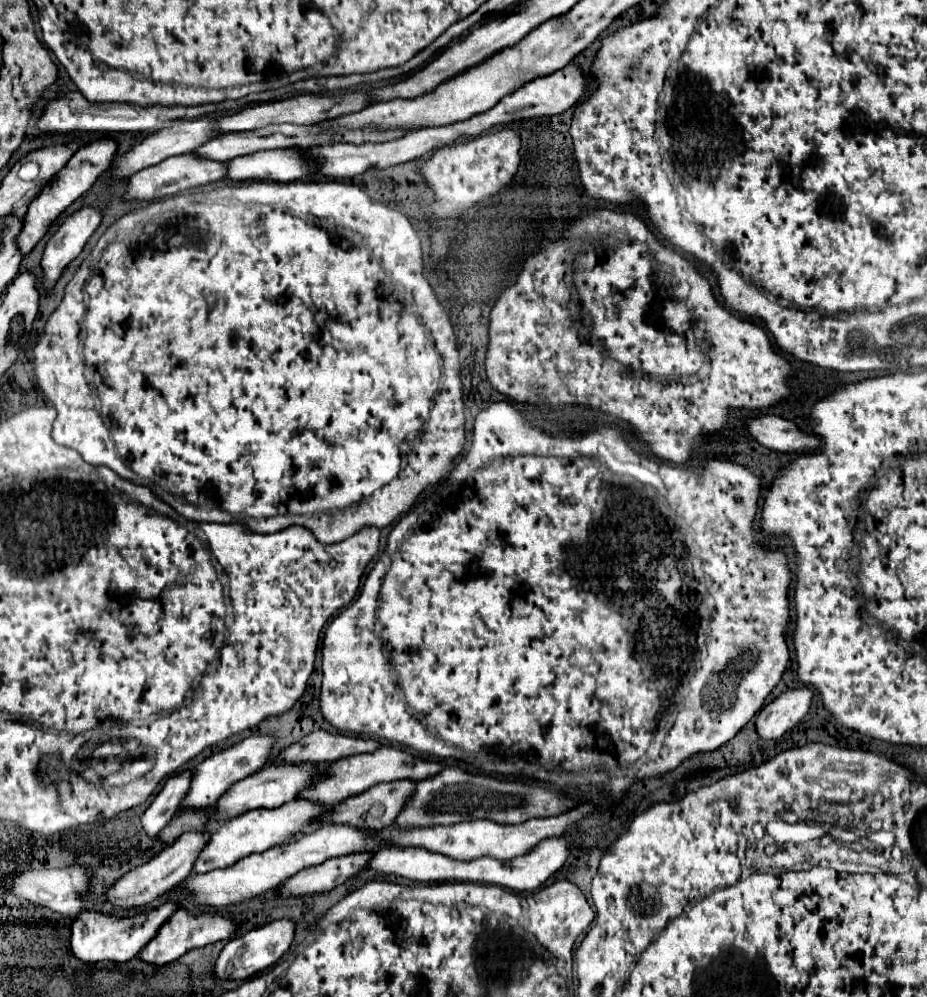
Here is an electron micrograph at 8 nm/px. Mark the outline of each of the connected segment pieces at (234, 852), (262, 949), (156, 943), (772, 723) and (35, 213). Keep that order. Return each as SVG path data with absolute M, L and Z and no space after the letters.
M291 800L285 802L283 806L277 808L257 808L249 810L229 822L217 824L215 832L211 834L209 842L203 846L199 852L195 864L193 864L193 874L205 874L215 868L227 868L229 864L235 864L237 860L253 854L253 852L265 852L265 848L285 844L289 842L313 816L319 816L325 812L325 808L317 808L317 804L305 804L303 800Z
M275 920L263 928L251 930L245 936L233 938L229 940L229 944L225 944L225 948L221 950L215 968L213 968L213 978L217 980L245 980L255 976L257 972L263 972L267 968L271 968L291 946L293 942L293 934L295 934L295 924L291 920Z
M177 910L157 930L155 938L141 950L139 958L143 962L147 962L147 964L153 964L153 966L165 966L165 964L171 964L171 962L179 960L189 950L203 948L203 946L219 942L219 940L227 940L235 932L235 928L237 926L235 926L235 922L229 916L221 916L221 914L215 914L215 912L205 912L205 914L193 912L191 914L187 910Z
M803 686L799 690L787 690L771 704L767 704L755 720L759 738L779 740L787 730L791 730L807 716L811 698L813 698L813 692Z
M97 140L89 146L83 146L79 148L71 158L69 162L57 172L57 176L53 180L49 180L49 184L43 188L41 196L37 196L31 204L29 204L29 210L25 214L25 220L23 220L23 228L17 236L17 248L23 256L27 256L35 246L37 242L47 234L47 230L51 228L51 224L83 194L87 192L93 182L101 176L101 172L105 172L105 168L109 168L113 156L117 152L117 146L115 142L111 140Z

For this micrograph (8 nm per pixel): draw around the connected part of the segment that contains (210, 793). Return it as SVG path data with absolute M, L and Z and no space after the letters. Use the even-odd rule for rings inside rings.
M249 736L243 742L231 746L223 752L217 752L217 754L209 756L207 760L203 760L201 764L197 764L193 770L193 776L191 776L191 786L185 794L185 798L181 800L181 812L187 808L211 806L217 800L217 796L221 796L221 792L225 792L231 784L235 784L237 780L243 780L245 776L259 772L265 766L265 762L269 760L271 744L273 744L271 736Z

